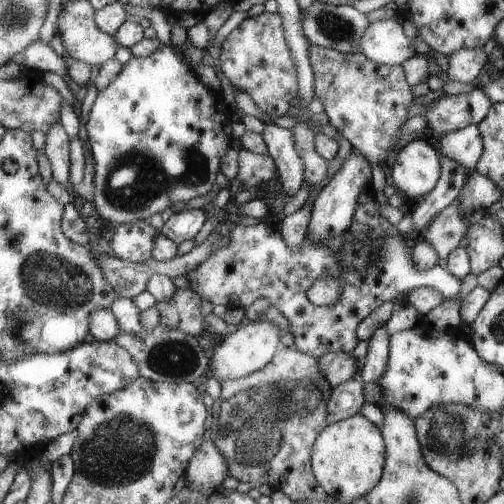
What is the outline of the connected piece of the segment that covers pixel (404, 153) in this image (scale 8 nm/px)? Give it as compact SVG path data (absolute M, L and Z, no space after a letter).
M411 139L397 152L389 176L395 190L417 200L438 184L439 156L425 140Z

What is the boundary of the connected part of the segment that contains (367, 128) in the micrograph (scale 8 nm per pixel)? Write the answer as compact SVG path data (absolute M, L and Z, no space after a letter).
M309 44L307 58L314 78L314 97L322 104L329 124L347 139L352 150L360 152L371 162L383 162L398 138L398 128L407 119L407 109L411 106L413 95L404 77L401 65L389 67L371 62L361 53L338 53L333 49Z

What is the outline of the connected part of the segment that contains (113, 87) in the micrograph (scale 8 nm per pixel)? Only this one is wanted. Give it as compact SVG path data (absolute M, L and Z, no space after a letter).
M159 43L158 47L146 57L133 57L121 67L119 74L103 89L96 92L93 105L89 108L87 114L87 121L85 122L86 136L88 138L88 145L90 146L91 156L94 162L93 165L93 184L94 195L92 201L94 202L97 214L113 224L122 225L123 223L145 221L148 216L160 213L164 208L170 206L174 202L187 202L189 198L197 198L209 192L209 188L215 182L215 174L219 170L221 160L229 148L231 138L231 126L229 126L229 114L225 104L221 104L216 92L211 92L207 86L203 86L195 73L188 68L183 57L176 53L170 46Z

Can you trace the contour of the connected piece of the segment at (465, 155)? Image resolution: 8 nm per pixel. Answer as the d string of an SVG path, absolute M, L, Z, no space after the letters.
M469 125L456 131L445 133L439 140L439 150L467 170L473 169L482 156L483 142L479 126Z

